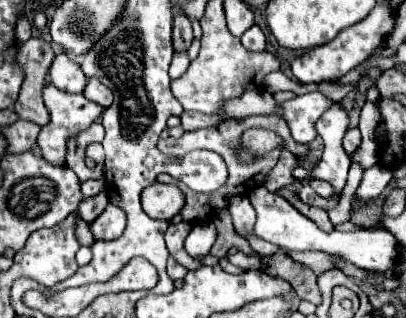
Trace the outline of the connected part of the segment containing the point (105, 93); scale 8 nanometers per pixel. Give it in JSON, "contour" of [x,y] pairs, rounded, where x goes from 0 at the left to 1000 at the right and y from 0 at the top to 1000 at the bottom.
{"contour":[[[241,248],[217,255],[217,267],[207,280],[207,305],[241,324],[241,330],[251,330],[256,343],[271,336],[271,324],[276,324],[276,286],[256,261],[246,261]]]}

